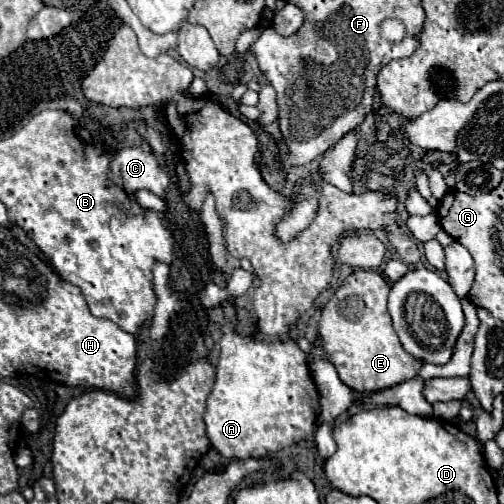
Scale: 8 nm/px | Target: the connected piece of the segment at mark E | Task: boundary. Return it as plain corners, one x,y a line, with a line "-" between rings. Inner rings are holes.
354,271
346,281
334,291
318,323
320,345
326,353
326,359
336,367
342,383
356,391
382,391
412,379
422,369
422,363
414,363
412,355
402,351
398,335
390,323
386,309
386,299
390,285
376,271

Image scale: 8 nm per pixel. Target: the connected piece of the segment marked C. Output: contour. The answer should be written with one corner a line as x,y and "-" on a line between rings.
142,141
140,147
124,147
116,151
110,167
112,181
118,183
126,193
132,195
140,189
146,189
160,199
166,199
170,175
160,167
146,141

